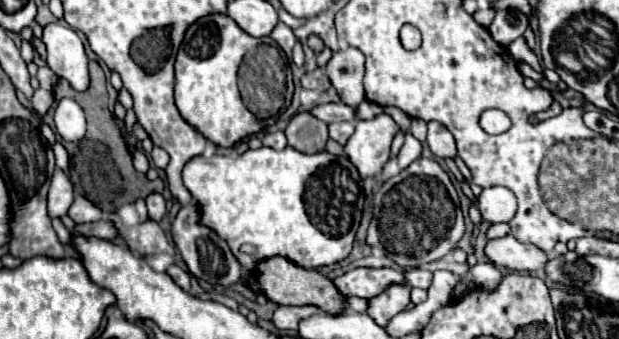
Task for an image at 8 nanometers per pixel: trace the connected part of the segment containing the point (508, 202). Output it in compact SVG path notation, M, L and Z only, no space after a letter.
M504 186L484 188L478 196L478 210L486 222L510 222L516 210L516 198Z

